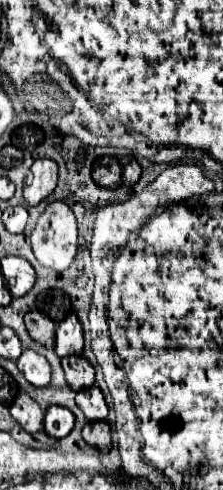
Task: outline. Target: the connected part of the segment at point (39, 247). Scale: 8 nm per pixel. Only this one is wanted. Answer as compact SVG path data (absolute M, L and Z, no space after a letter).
M54 201L40 215L36 229L32 231L32 251L40 265L64 271L76 257L76 237L78 233L72 209L62 201Z

